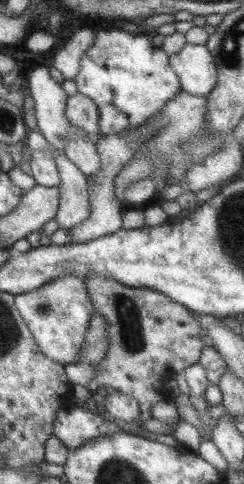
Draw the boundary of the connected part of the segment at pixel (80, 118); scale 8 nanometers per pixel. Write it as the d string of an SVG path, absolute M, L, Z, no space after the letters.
M77 92L66 99L65 119L69 125L85 131L87 135L98 134L99 111L93 99Z

